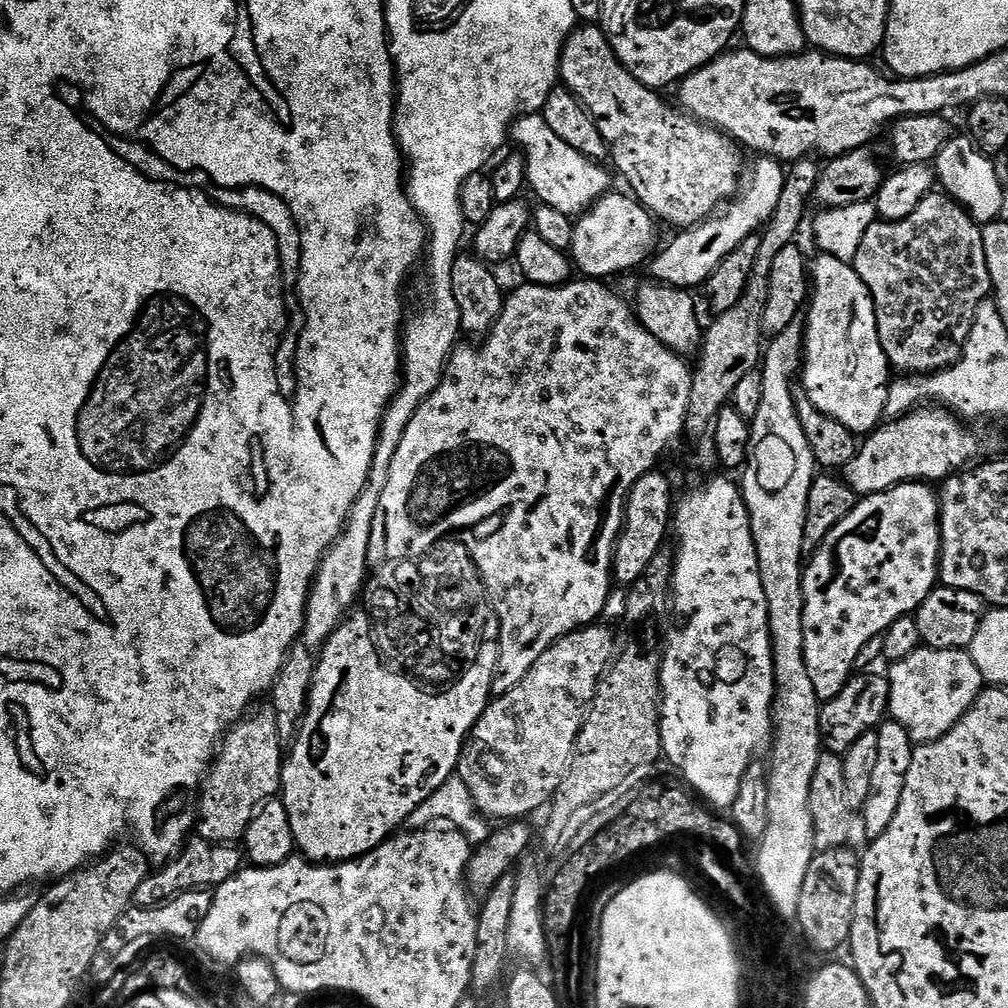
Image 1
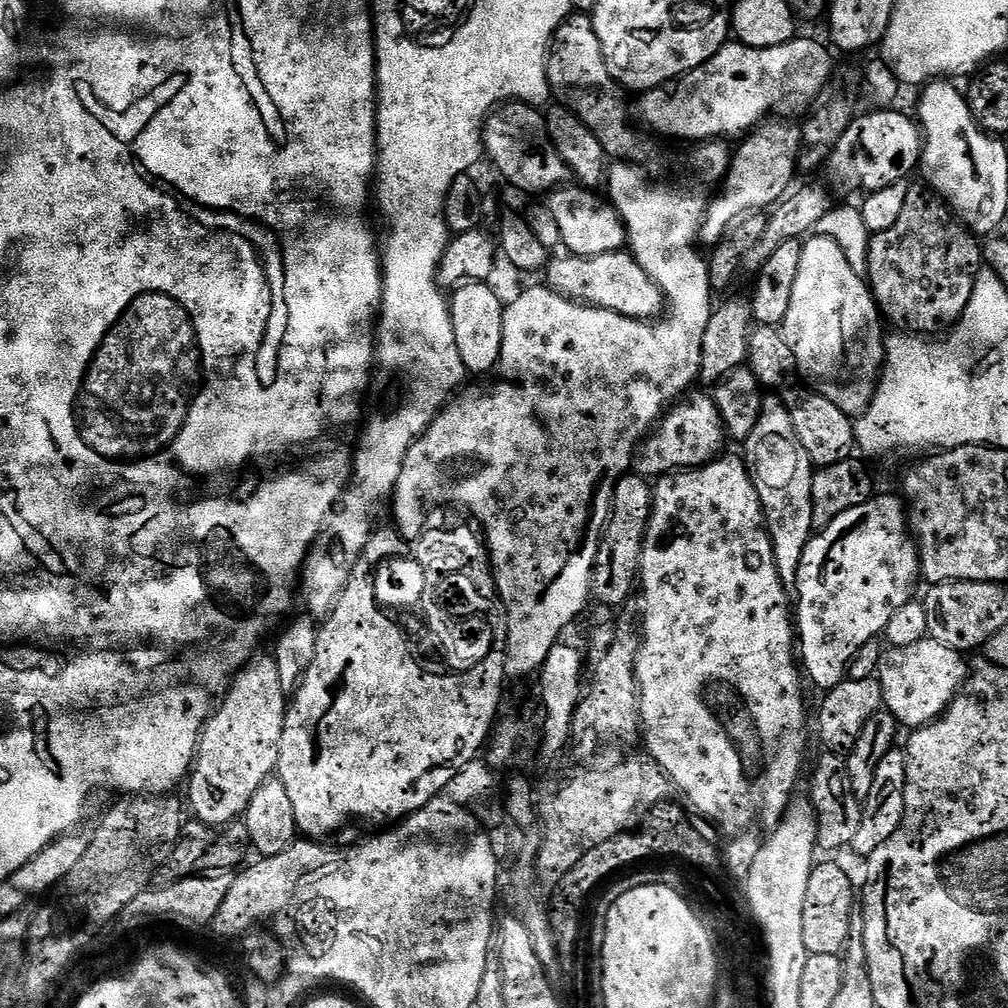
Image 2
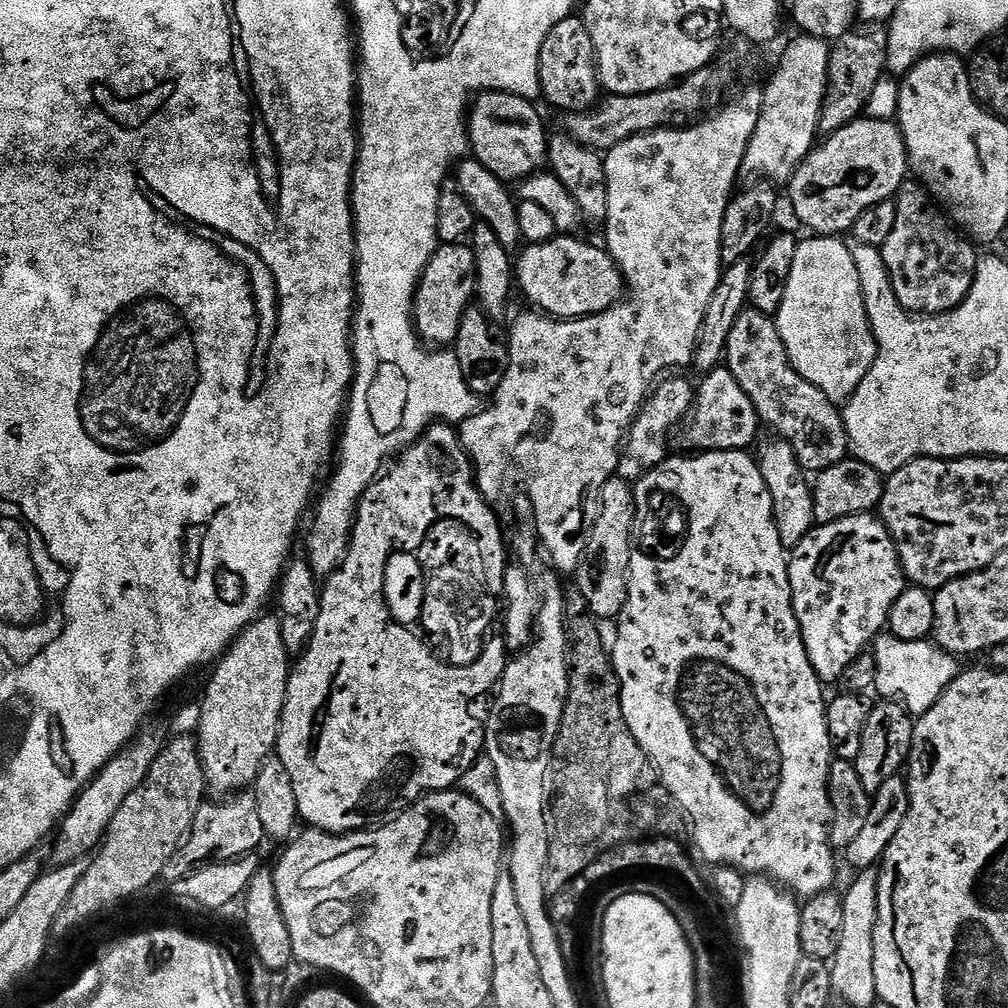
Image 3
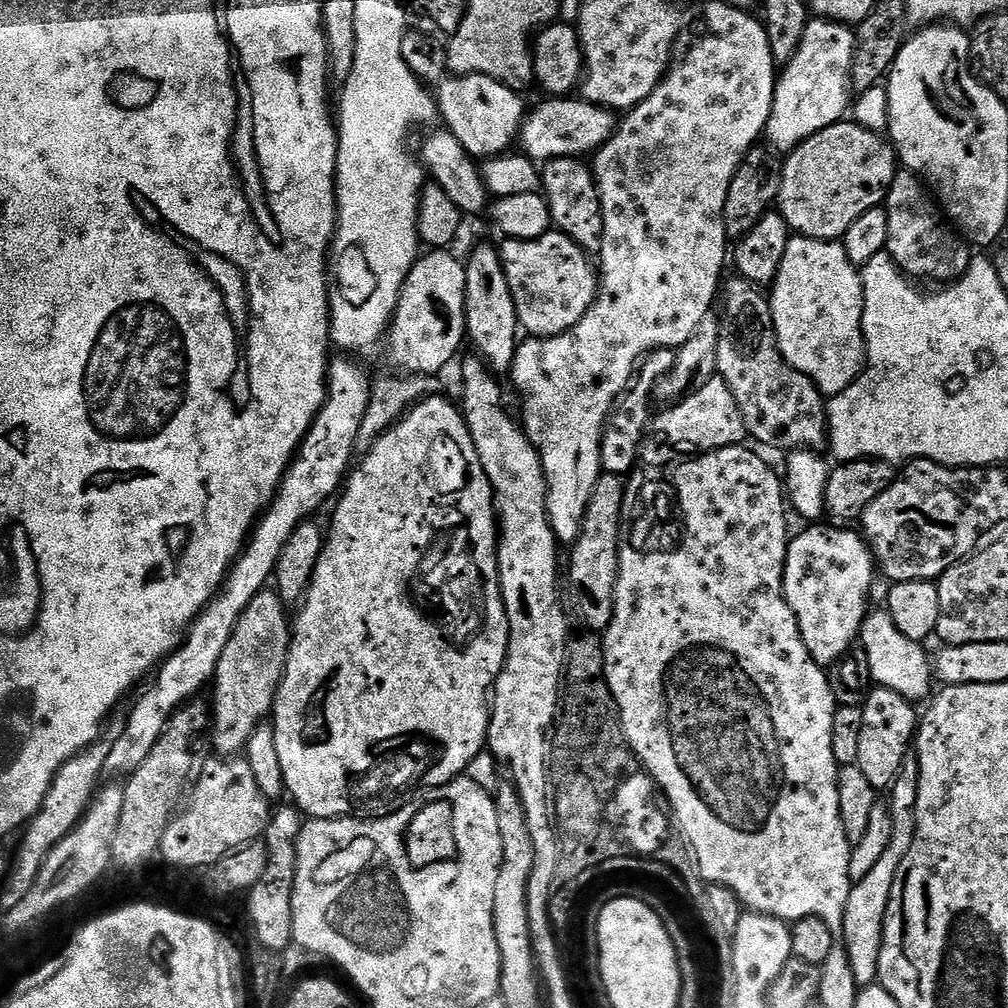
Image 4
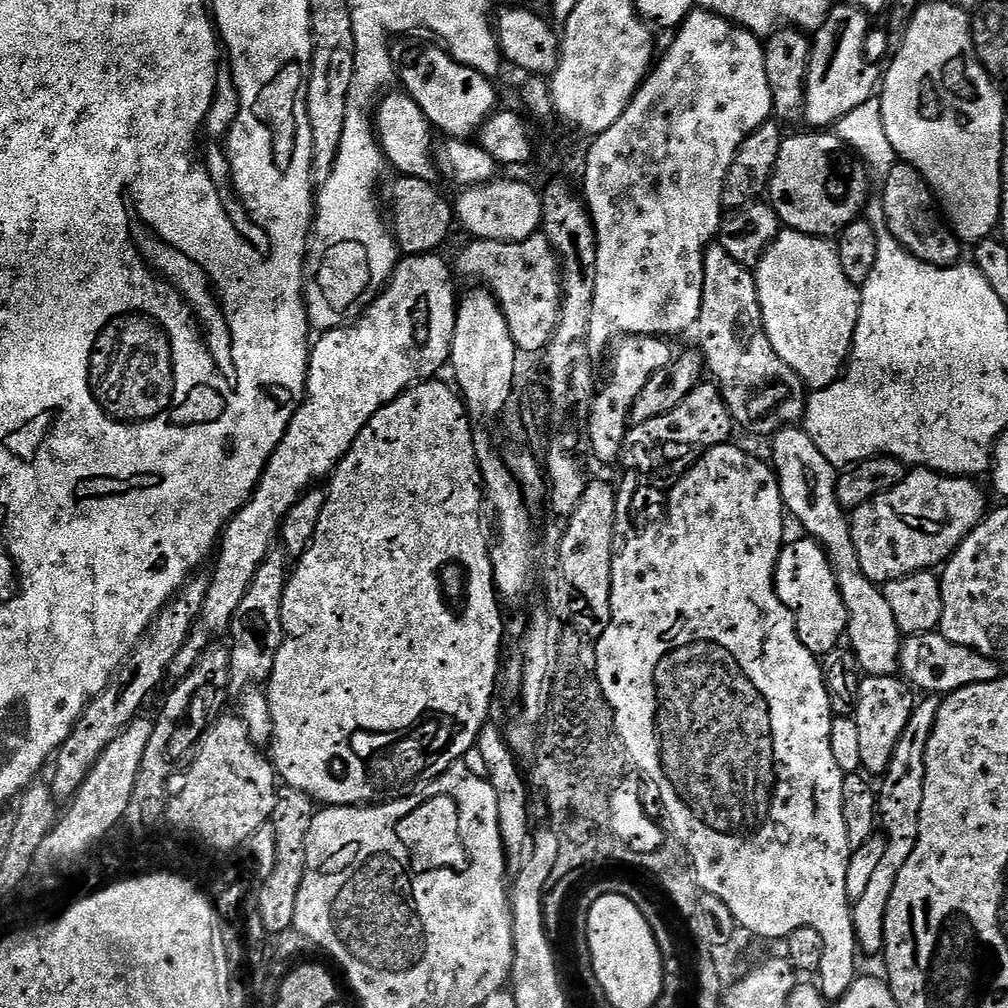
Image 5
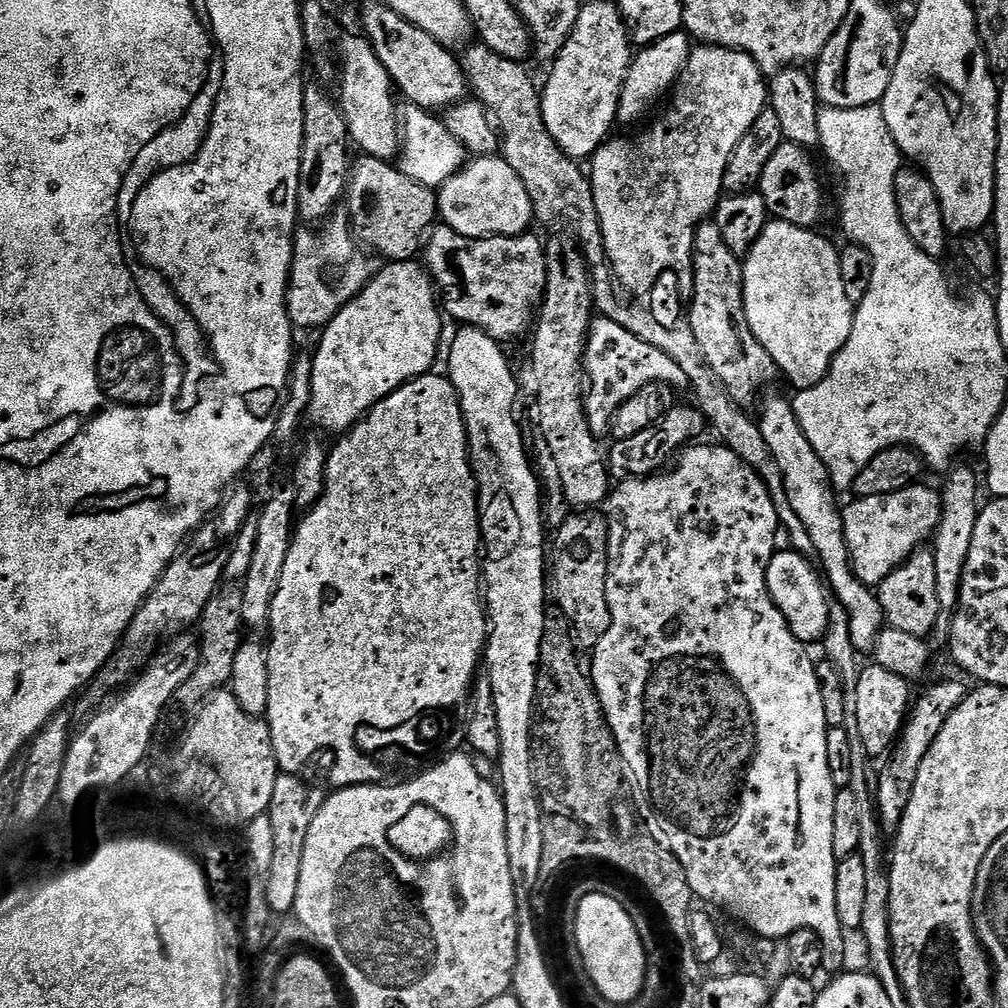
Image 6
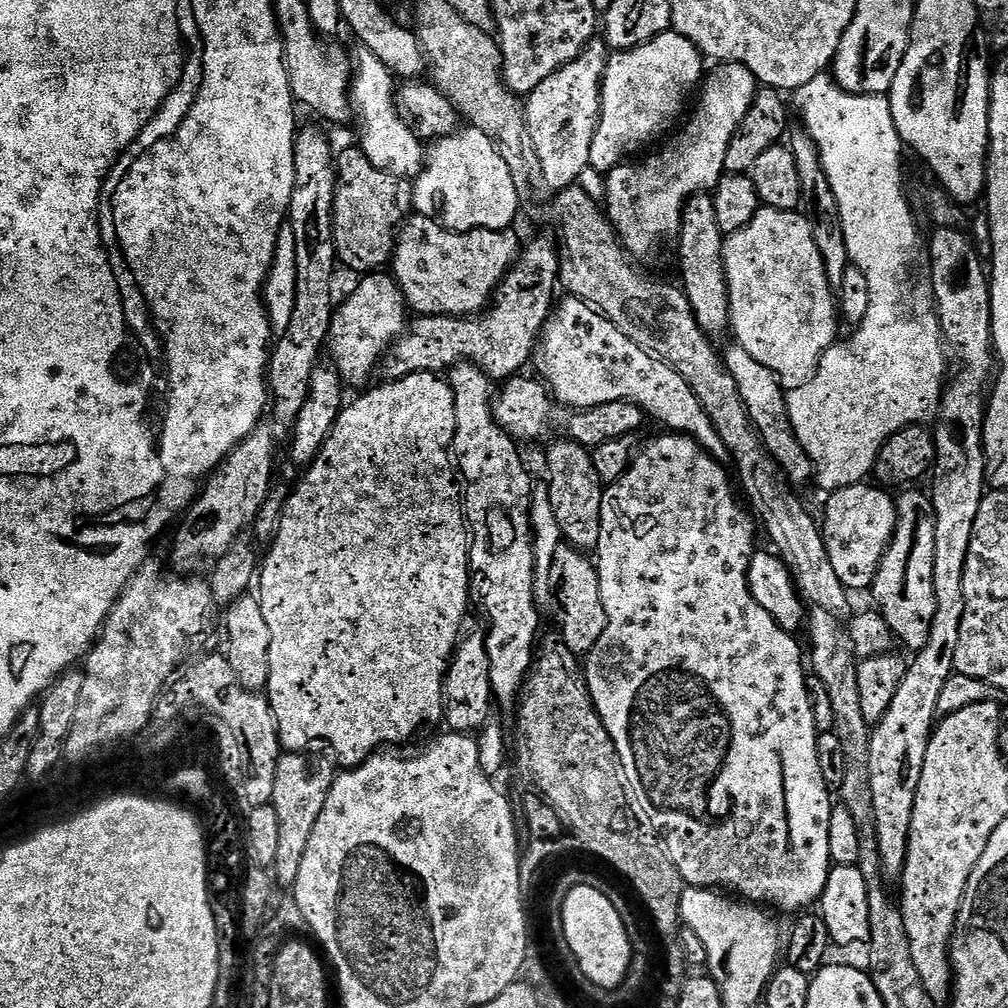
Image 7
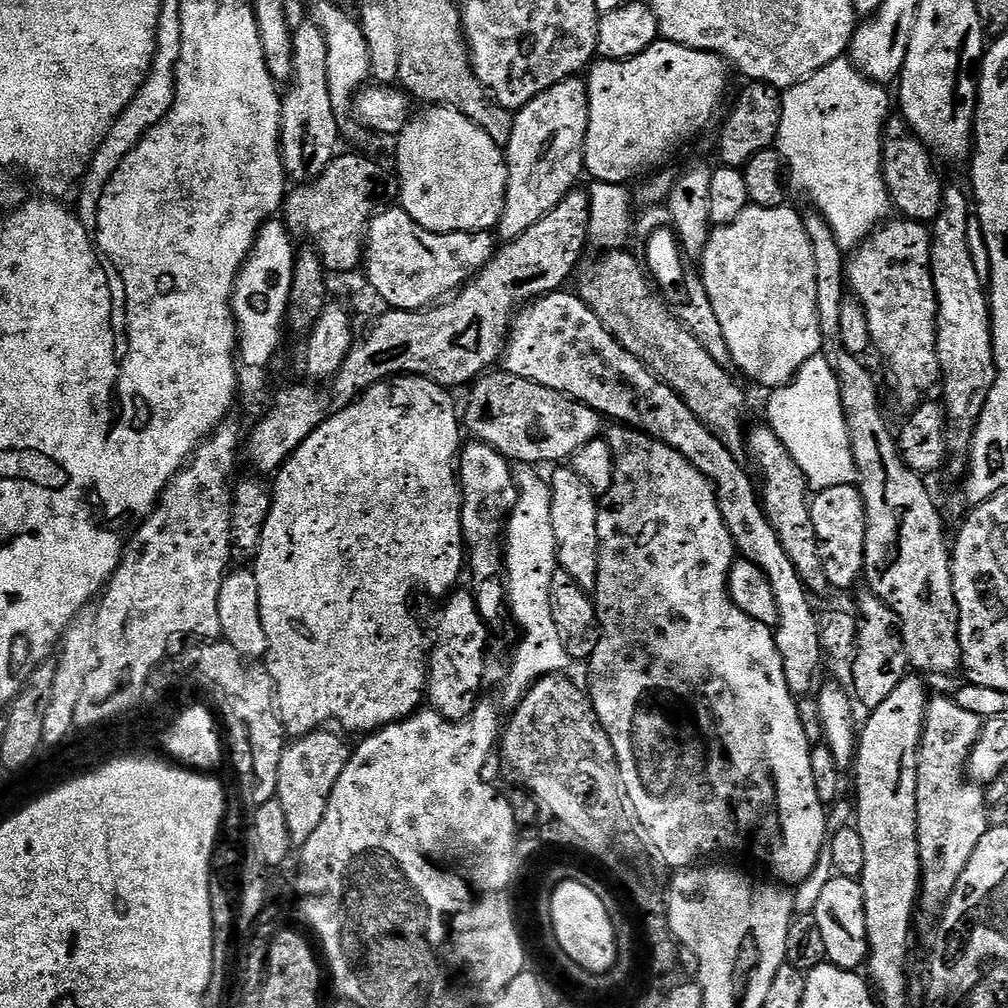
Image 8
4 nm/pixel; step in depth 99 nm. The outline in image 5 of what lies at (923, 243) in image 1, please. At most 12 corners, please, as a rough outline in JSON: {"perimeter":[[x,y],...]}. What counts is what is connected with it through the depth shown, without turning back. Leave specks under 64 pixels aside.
{"perimeter":[[922,174],[883,177],[883,223],[914,258],[961,263],[962,241]]}

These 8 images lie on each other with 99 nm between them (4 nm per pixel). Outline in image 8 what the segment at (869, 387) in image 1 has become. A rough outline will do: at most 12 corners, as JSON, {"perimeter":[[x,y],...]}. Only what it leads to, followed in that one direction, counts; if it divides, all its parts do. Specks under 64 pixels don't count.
{"perimeter":[[749,206],[698,260],[732,364],[821,355],[804,216]]}

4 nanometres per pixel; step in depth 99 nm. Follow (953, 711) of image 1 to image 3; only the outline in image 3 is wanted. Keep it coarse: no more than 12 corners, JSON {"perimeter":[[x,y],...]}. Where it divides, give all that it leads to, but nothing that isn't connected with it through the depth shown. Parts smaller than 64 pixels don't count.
{"perimeter":[[931,639],[874,641],[875,695],[916,718],[961,661]]}

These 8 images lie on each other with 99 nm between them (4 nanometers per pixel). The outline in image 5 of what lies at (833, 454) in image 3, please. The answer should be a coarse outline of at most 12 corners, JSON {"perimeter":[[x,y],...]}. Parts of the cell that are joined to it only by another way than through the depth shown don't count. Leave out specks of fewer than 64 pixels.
{"perimeter":[[704,252],[698,350],[733,421],[771,438],[806,385],[770,346],[756,277]]}

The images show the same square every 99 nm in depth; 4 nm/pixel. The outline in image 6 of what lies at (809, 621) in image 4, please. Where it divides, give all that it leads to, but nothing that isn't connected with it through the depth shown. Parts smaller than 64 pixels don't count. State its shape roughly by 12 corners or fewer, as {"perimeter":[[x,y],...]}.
{"perimeter":[[777,551],[768,592],[794,638],[823,641],[830,598],[809,557]]}

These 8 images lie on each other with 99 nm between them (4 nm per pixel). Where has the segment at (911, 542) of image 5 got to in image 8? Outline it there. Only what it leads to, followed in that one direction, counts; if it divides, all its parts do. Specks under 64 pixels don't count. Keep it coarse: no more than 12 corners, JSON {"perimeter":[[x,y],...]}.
{"perimeter":[[856,484],[811,497],[829,585],[864,575],[866,510]]}

